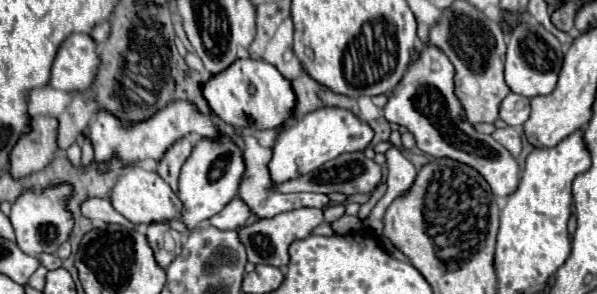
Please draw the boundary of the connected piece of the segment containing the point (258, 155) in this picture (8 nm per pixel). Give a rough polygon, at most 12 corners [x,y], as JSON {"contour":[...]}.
{"contour":[[234,134],[246,166],[238,196],[258,220],[296,208],[326,208],[326,194],[280,194],[272,148]]}

